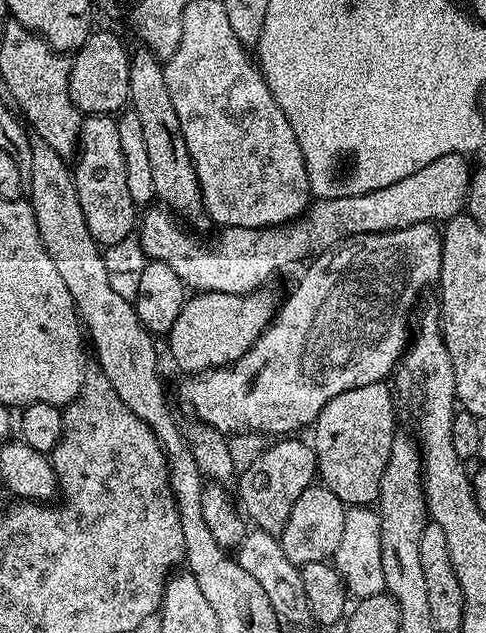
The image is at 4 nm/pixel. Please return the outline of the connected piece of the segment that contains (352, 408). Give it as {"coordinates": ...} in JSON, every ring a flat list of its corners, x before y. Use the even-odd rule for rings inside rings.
{"coordinates":[[389,383,356,386,356,390,336,394,314,421,312,447,318,459,318,476,343,504,370,506,377,501,384,466,388,466,388,454,392,454,396,435,394,408,396,396]]}

